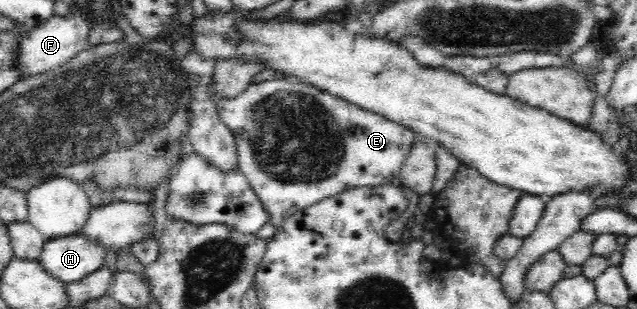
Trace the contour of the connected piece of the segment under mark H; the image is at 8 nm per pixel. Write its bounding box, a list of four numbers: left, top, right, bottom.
[36,234,105,283]

